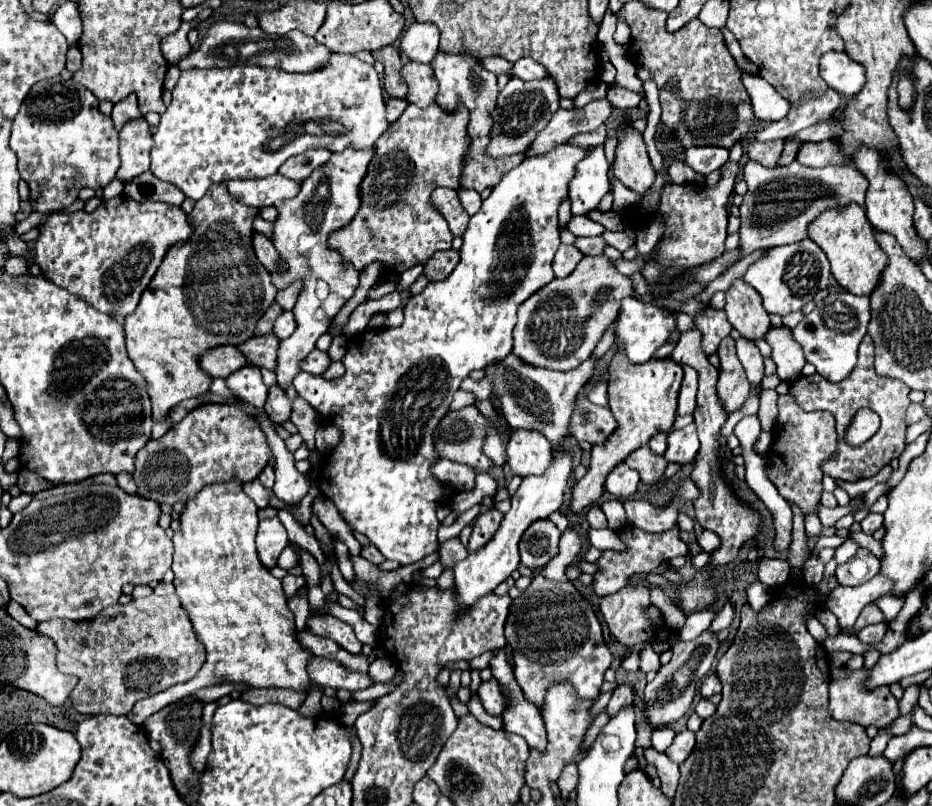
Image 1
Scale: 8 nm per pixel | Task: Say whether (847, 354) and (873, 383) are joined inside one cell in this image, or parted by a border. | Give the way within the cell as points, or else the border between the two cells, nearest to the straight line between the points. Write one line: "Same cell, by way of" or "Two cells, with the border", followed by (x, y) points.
Two cells, with the border (817, 373), (831, 382), (844, 380), (855, 367), (858, 360), (859, 346), (867, 335)

